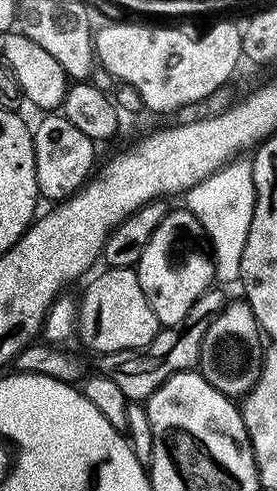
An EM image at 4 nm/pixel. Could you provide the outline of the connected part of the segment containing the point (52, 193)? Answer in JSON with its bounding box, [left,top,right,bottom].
[32,112,97,204]

